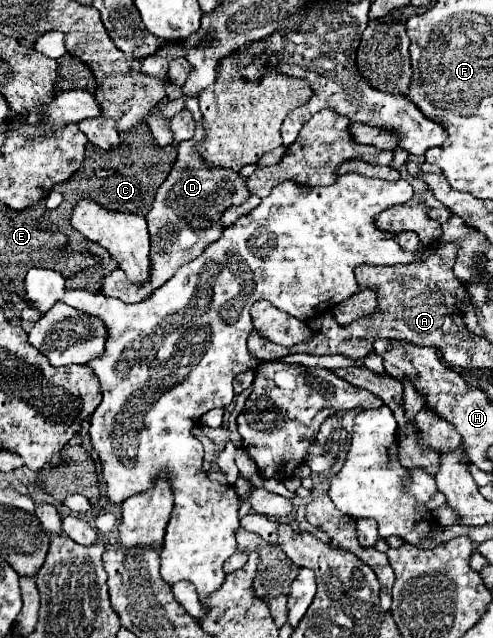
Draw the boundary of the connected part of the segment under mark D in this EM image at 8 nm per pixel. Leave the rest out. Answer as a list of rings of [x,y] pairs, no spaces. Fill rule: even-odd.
[[[190,95],[184,97],[184,103],[194,121],[196,121],[196,135],[190,141],[182,141],[176,145],[178,149],[178,159],[168,175],[168,179],[158,187],[154,205],[150,213],[146,215],[148,221],[148,231],[150,231],[150,245],[152,245],[152,279],[146,287],[134,287],[130,279],[124,275],[122,269],[116,269],[112,275],[108,275],[102,281],[102,291],[110,297],[118,297],[124,303],[140,303],[146,299],[152,291],[156,291],[160,285],[164,285],[184,263],[192,261],[198,257],[210,243],[218,241],[222,237],[222,213],[232,207],[232,205],[242,205],[248,197],[250,191],[246,187],[246,179],[232,169],[224,167],[210,167],[202,155],[198,153],[198,147],[204,143],[204,119],[202,111],[198,107],[198,97]]]

